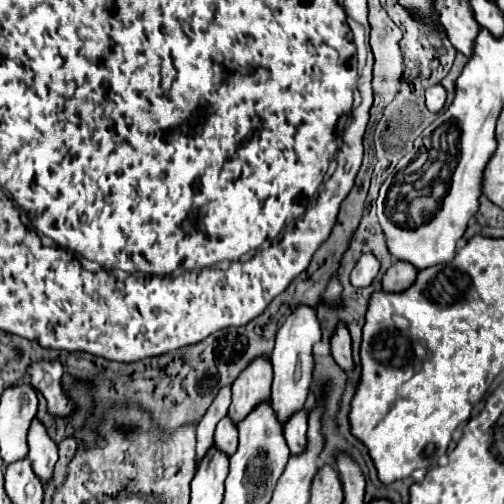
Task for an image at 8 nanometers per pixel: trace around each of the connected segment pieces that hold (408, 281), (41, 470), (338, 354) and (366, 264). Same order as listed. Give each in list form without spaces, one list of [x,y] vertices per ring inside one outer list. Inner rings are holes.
[[[396,261],[386,275],[382,277],[382,291],[386,293],[402,293],[406,287],[410,287],[416,279],[416,269],[414,265],[406,265],[402,261]]]
[[[34,419],[28,429],[28,449],[28,457],[32,459],[40,481],[46,483],[52,477],[52,469],[58,461],[58,447],[48,437],[46,427],[38,419]]]
[[[342,323],[336,327],[336,333],[334,333],[330,345],[332,345],[332,357],[334,357],[334,361],[344,371],[352,371],[354,369],[354,361],[352,361],[352,341],[350,341],[348,329]]]
[[[372,253],[362,255],[360,261],[356,263],[356,267],[352,269],[352,275],[350,275],[352,285],[354,287],[368,287],[374,281],[374,277],[378,275],[378,269],[380,269],[380,263]]]

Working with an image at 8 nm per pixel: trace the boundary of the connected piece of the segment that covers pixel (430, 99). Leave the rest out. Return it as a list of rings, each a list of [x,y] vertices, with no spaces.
[[[432,85],[426,91],[426,107],[428,107],[428,111],[438,113],[444,107],[444,101],[446,101],[446,91],[444,91],[442,85]]]

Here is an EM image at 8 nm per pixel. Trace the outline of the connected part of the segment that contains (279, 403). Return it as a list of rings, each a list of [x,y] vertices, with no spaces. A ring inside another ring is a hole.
[[[300,305],[282,325],[276,337],[276,347],[270,355],[274,365],[274,383],[272,383],[272,405],[278,413],[280,423],[294,413],[294,409],[302,409],[306,403],[306,397],[310,393],[312,373],[314,373],[314,359],[312,359],[312,347],[320,341],[320,323],[316,319],[316,311],[306,309]]]

